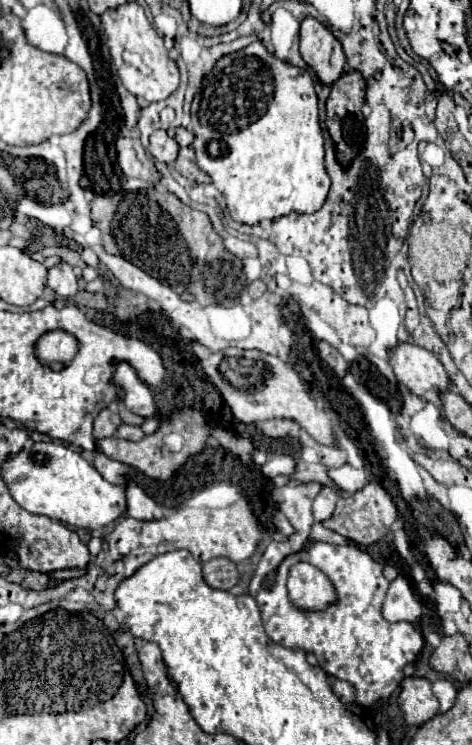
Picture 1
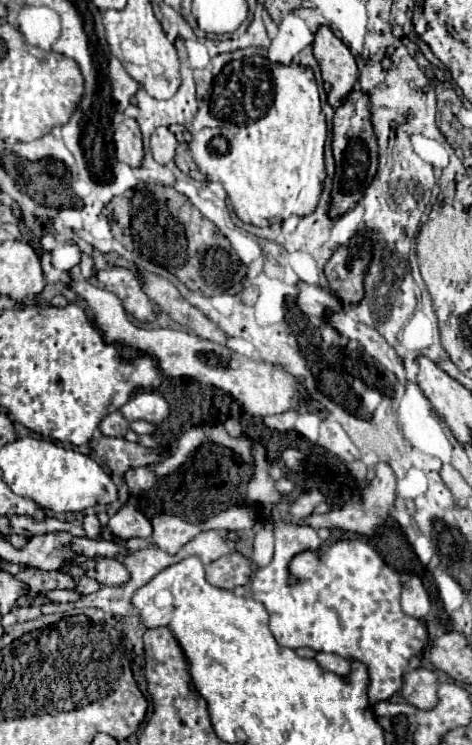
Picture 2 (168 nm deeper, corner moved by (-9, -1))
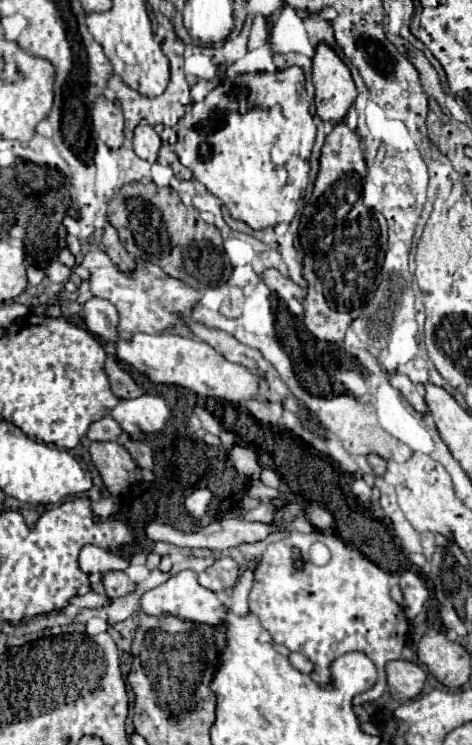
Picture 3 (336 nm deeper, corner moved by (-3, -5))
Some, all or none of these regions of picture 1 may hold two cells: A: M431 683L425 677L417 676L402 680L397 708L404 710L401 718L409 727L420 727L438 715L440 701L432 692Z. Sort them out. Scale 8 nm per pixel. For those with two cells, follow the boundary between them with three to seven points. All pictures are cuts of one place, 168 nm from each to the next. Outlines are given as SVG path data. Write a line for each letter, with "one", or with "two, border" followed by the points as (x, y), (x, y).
A: one

